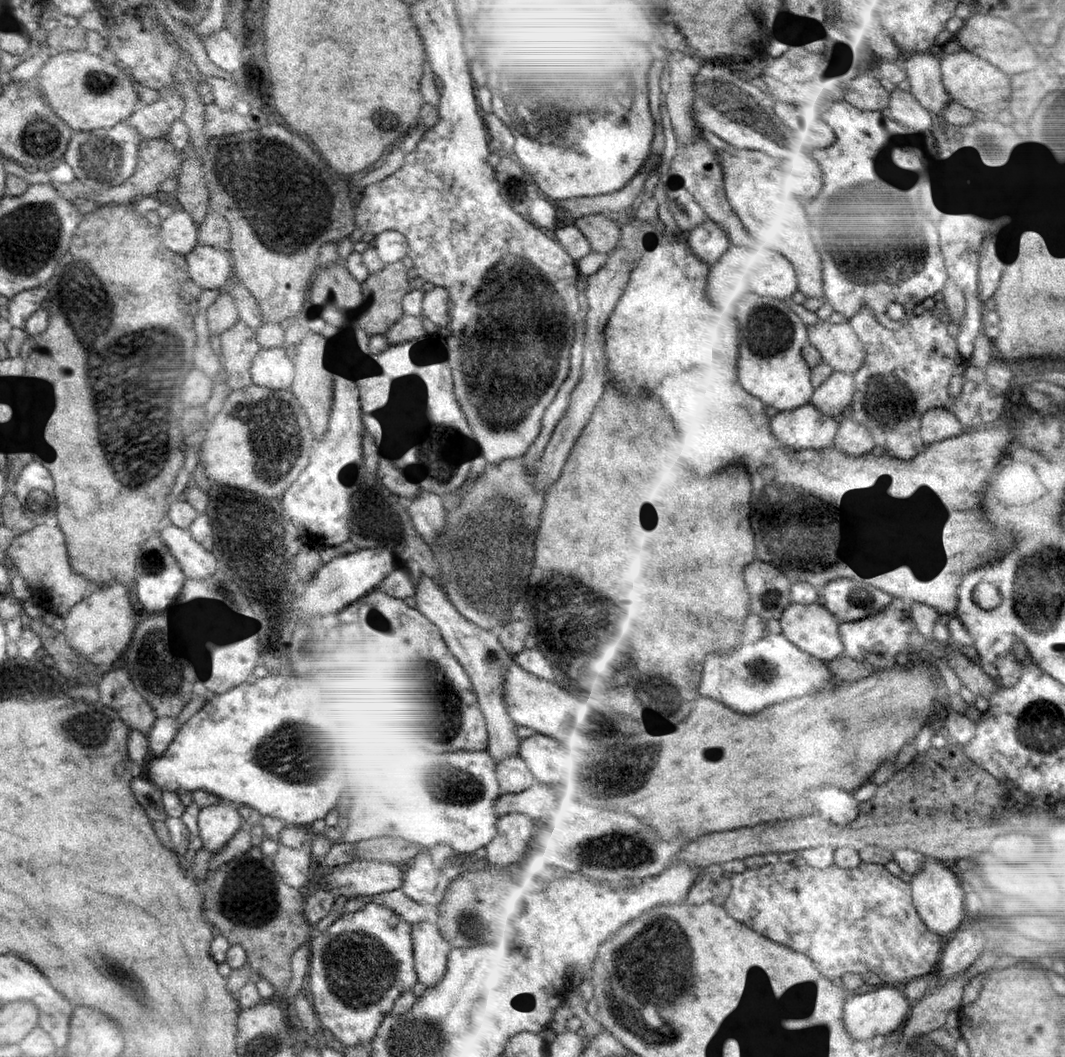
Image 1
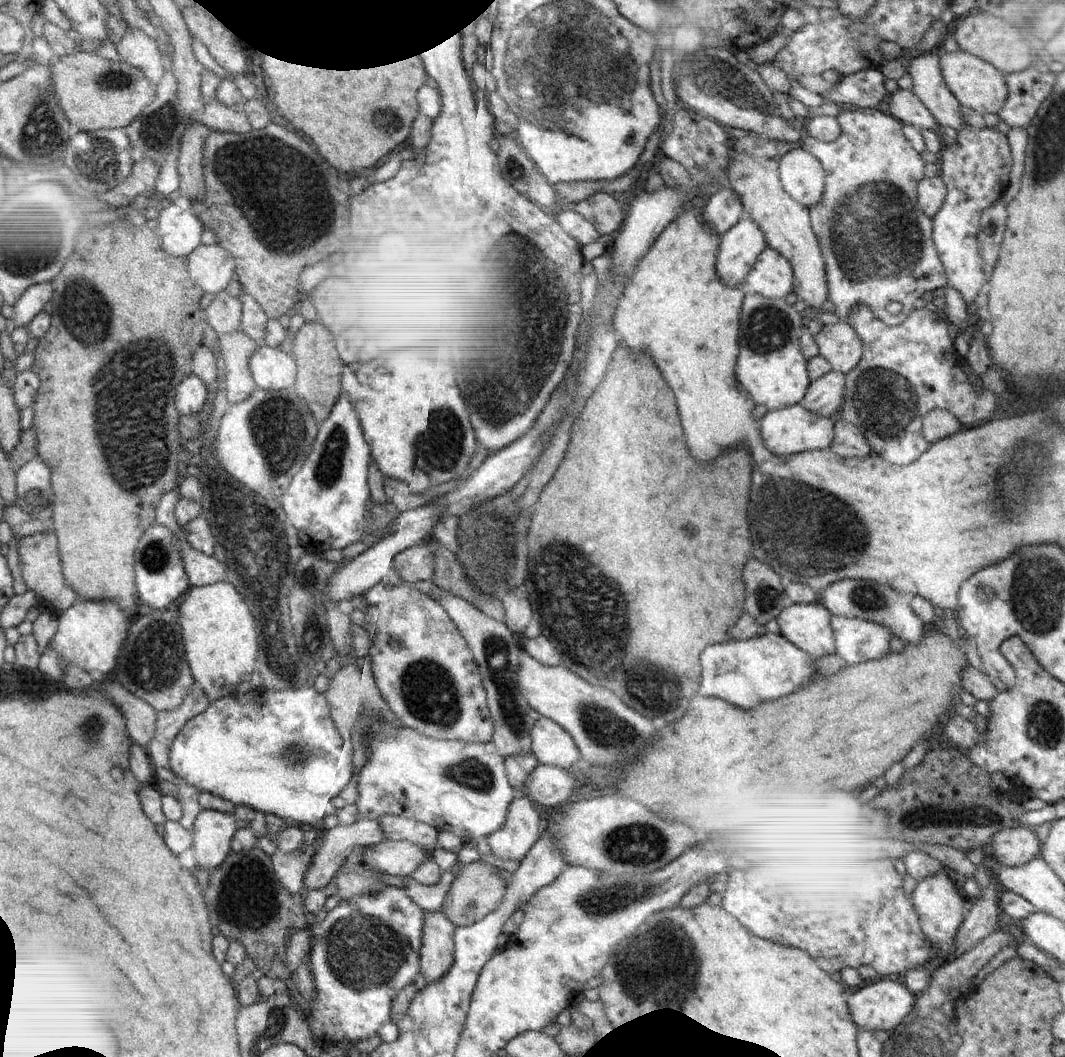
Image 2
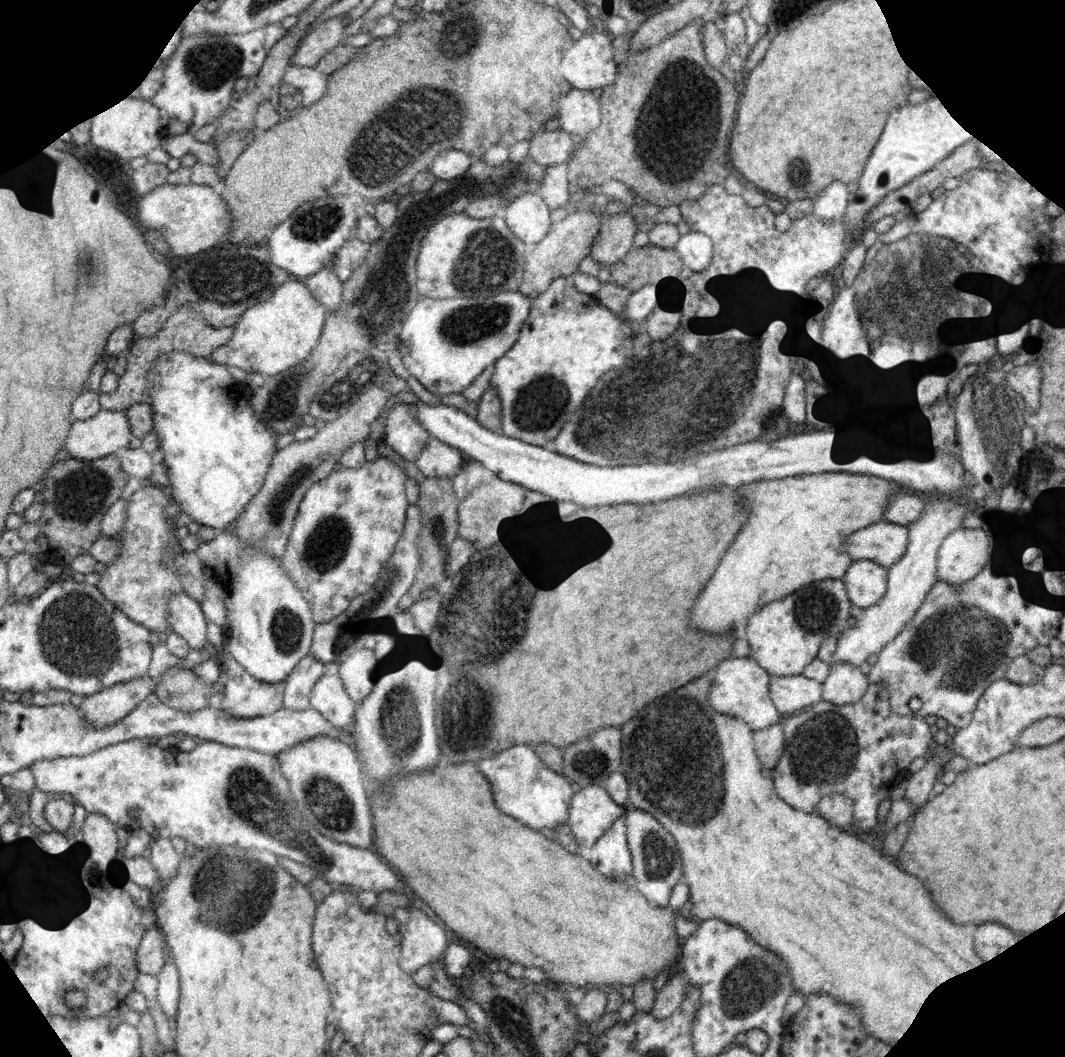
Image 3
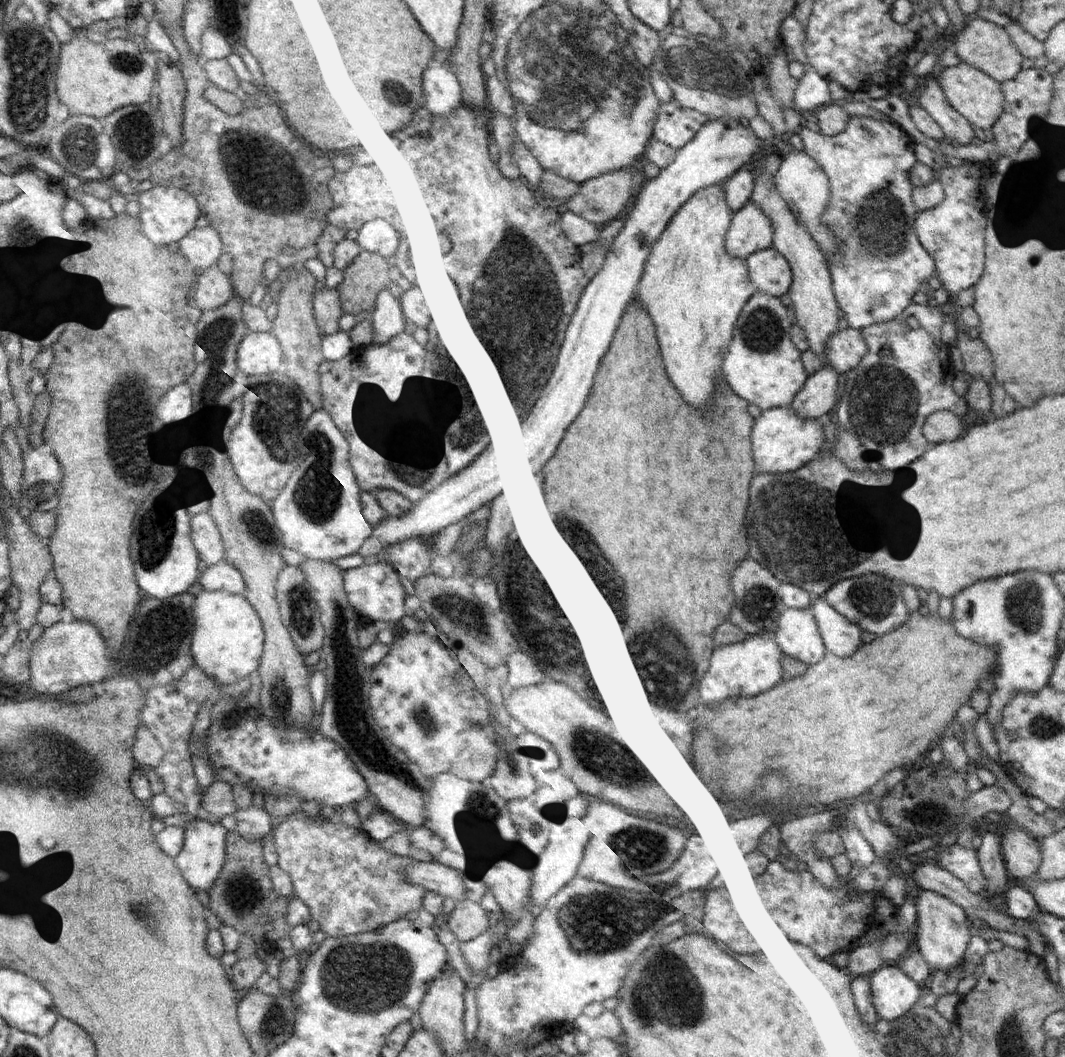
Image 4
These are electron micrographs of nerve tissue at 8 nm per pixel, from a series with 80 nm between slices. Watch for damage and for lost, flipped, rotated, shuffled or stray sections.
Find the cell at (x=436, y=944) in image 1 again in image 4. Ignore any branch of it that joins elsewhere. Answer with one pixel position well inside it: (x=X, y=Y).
(x=443, y=1013)

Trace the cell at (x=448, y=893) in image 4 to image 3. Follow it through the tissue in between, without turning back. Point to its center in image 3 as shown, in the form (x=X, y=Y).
(x=186, y=619)

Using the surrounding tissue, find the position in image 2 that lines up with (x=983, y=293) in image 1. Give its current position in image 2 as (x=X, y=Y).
(x=982, y=290)

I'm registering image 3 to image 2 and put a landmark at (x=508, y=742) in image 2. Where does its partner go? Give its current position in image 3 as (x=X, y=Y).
(x=333, y=633)

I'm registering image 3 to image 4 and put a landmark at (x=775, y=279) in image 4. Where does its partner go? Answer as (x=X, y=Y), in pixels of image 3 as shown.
(x=862, y=590)

